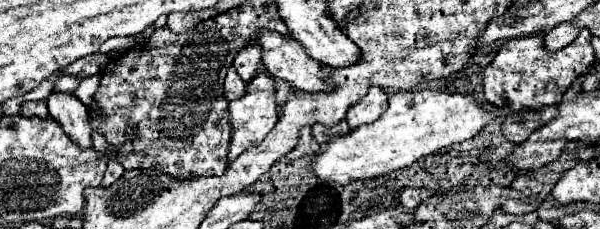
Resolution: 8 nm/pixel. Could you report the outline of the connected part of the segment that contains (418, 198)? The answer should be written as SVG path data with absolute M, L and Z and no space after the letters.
M404 189L402 191L402 195L400 195L400 203L408 209L408 211L414 211L424 199L428 199L428 197L432 197L434 195L434 191L430 191L430 189Z

